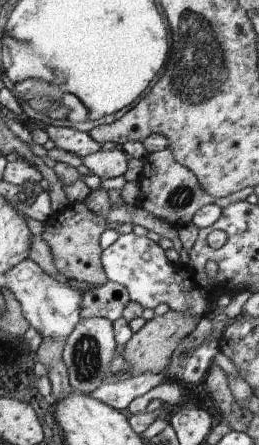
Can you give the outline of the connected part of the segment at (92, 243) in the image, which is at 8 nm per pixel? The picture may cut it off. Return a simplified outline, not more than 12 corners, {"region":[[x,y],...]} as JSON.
{"region":[[84,202],[43,224],[57,272],[101,286],[106,219]]}

